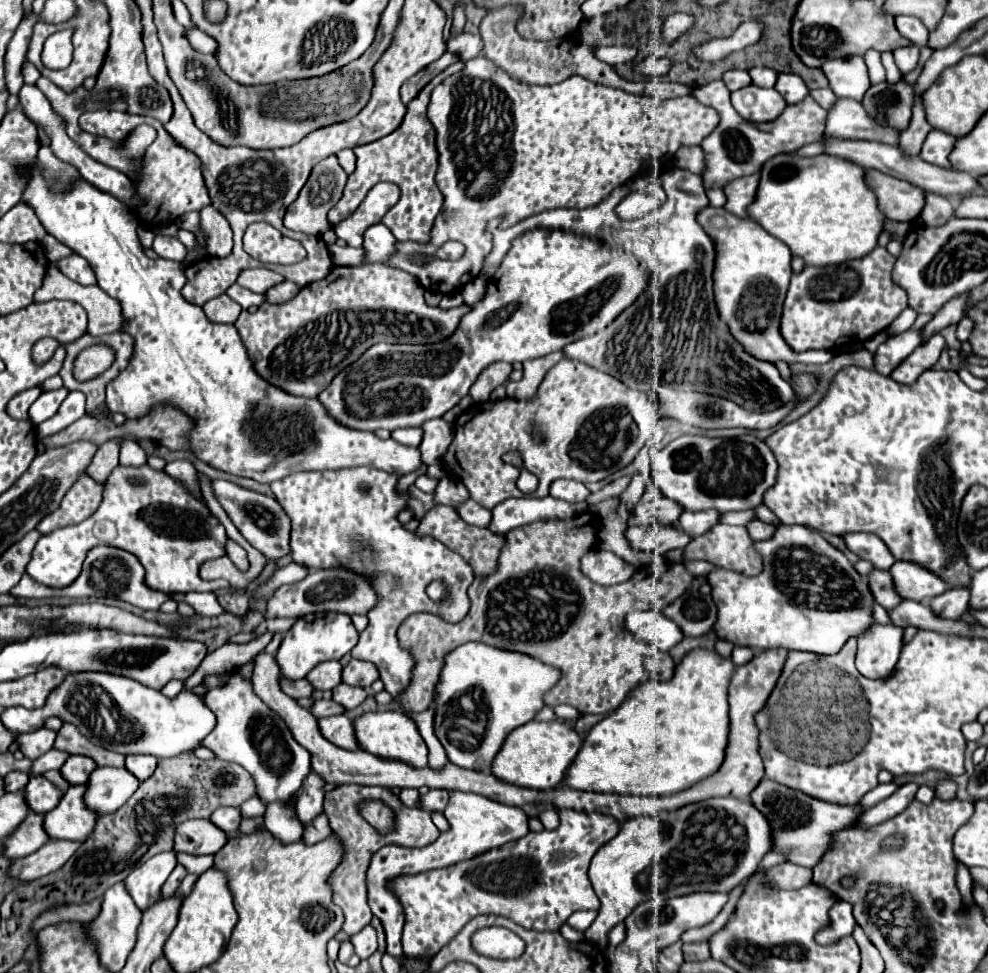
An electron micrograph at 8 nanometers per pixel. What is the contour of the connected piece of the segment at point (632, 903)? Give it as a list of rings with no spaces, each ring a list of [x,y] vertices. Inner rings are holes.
[[[708,798],[702,802],[686,804],[674,812],[660,812],[660,816],[656,818],[636,816],[624,820],[618,836],[608,844],[604,844],[590,862],[588,876],[602,906],[598,910],[594,924],[584,932],[584,937],[599,947],[606,947],[608,932],[618,922],[624,921],[638,904],[642,904],[642,900],[650,898],[650,894],[654,892],[654,878],[658,878],[660,874],[664,874],[664,890],[672,890],[672,896],[684,896],[692,892],[732,892],[742,880],[746,880],[756,872],[762,858],[772,850],[772,846],[774,846],[774,830],[770,828],[770,822],[766,822],[766,816],[762,816],[762,812],[758,812],[758,808],[754,808],[750,800],[740,798]],[[668,820],[670,834],[662,824]]]

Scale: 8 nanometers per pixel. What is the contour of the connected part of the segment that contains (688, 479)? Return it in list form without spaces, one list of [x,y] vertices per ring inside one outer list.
[[[680,436],[662,450],[652,450],[652,472],[654,484],[662,490],[662,496],[682,504],[684,510],[750,510],[762,504],[762,494],[776,482],[776,458],[772,450],[758,440],[756,436],[740,436],[740,438],[708,438],[708,436]]]

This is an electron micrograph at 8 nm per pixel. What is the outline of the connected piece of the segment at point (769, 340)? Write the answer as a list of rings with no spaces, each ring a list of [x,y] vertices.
[[[706,206],[698,212],[698,224],[706,230],[706,234],[714,240],[716,248],[716,264],[714,264],[714,298],[720,318],[728,324],[730,334],[754,356],[766,362],[784,360],[788,364],[824,364],[834,354],[826,350],[810,350],[810,352],[794,352],[786,346],[780,334],[780,318],[782,304],[790,284],[790,248],[764,232],[758,224],[748,218],[738,218],[724,208]]]

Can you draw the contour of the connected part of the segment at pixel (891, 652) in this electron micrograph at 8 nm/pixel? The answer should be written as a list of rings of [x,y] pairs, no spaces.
[[[874,624],[858,638],[856,668],[866,678],[886,678],[894,670],[902,648],[902,628]]]

